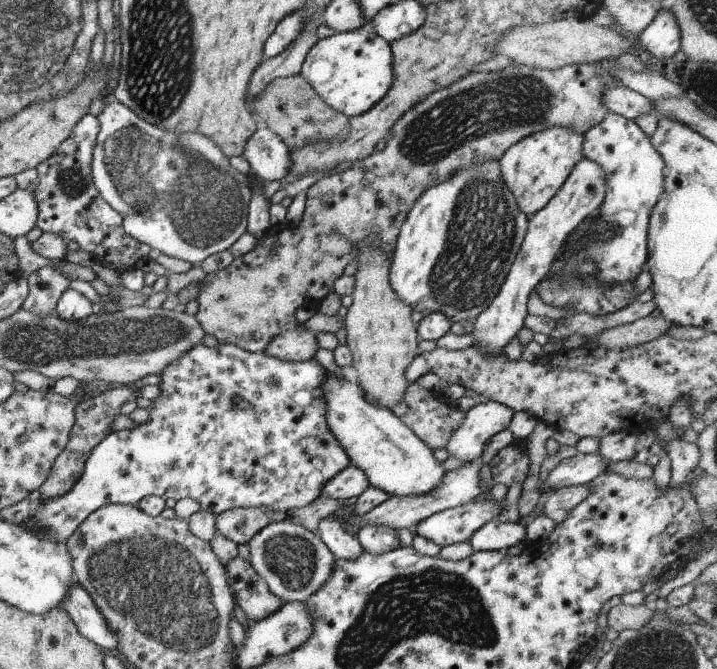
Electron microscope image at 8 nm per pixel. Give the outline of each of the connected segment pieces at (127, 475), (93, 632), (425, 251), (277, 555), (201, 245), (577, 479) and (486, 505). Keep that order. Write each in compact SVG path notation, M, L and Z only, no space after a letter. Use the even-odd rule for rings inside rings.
M218 343L214 347L208 347L203 344L193 346L190 350L181 354L180 358L167 364L164 370L158 374L160 375L158 386L161 394L152 401L153 408L148 409L147 423L138 425L133 429L110 432L91 450L89 457L86 459L83 473L78 482L70 489L70 492L45 501L41 500L39 506L29 516L29 521L26 524L22 522L20 526L40 539L48 538L48 540L55 543L64 543L67 538L70 538L76 532L78 526L101 506L112 503L136 505L139 500L152 495L159 496L171 504L180 499L194 499L198 501L202 510L215 515L219 515L228 509L242 507L266 507L279 513L288 513L291 509L306 506L320 496L322 487L331 478L334 478L334 475L342 472L351 464L346 451L331 433L325 419L327 408L321 384L328 374L328 371L315 358L309 361L293 363L271 357L266 352L247 351L232 343ZM234 398L239 398L239 403L234 403Z
M72 583L69 586L61 604L76 623L82 636L94 641L106 652L116 651L119 637L107 626L101 610L98 610L90 594L80 583Z
M499 161L458 171L421 194L401 226L391 254L389 279L399 300L418 312L442 312L451 322L476 318L494 300L524 240L528 219L501 177Z
M290 521L270 523L249 540L249 545L249 562L282 605L310 598L333 573L336 558L320 539L318 532L313 533Z
M120 101L108 103L96 118L100 132L93 148L91 175L100 196L123 218L124 230L132 238L150 246L154 254L166 254L196 265L210 254L229 249L247 232L249 202L253 195L249 178L230 165L213 140L194 134L192 138L168 134L138 118Z
M599 452L576 453L571 459L563 460L556 466L550 467L549 477L540 488L559 488L565 486L586 485L597 476L603 475L608 468L609 461Z
M492 497L483 502L467 503L451 509L444 509L431 514L428 518L421 520L416 527L412 528L412 534L424 537L426 540L435 542L440 548L454 543L459 543L469 538L490 519L498 517L505 506L505 499L501 506L494 504Z

